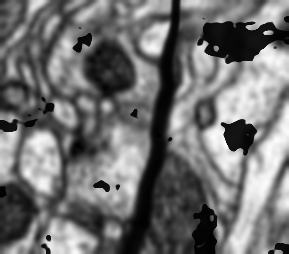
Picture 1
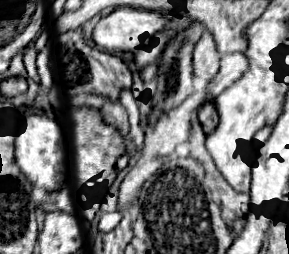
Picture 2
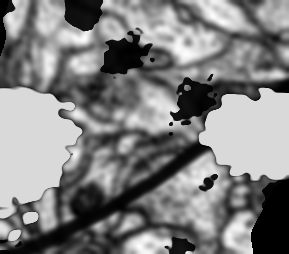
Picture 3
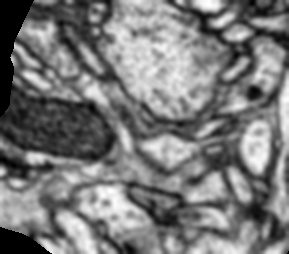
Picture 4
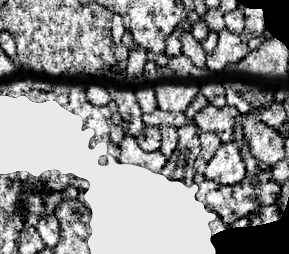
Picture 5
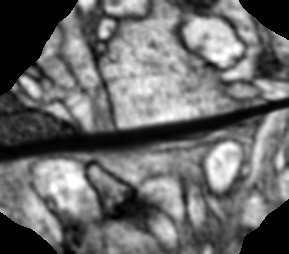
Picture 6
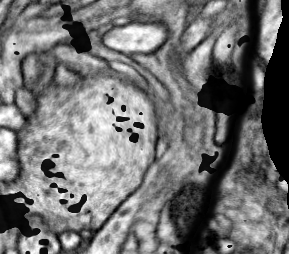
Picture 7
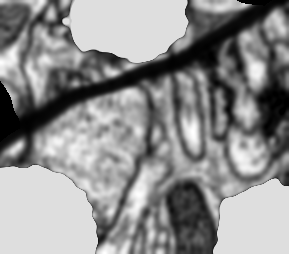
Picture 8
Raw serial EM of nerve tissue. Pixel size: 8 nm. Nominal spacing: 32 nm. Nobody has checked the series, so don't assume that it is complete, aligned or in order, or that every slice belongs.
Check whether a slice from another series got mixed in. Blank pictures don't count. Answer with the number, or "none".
5

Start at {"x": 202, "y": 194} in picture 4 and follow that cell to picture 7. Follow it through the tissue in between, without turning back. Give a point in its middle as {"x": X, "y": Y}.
{"x": 199, "y": 67}

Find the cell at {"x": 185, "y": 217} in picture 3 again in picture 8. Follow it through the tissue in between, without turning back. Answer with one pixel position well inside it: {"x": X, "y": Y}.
{"x": 87, "y": 128}

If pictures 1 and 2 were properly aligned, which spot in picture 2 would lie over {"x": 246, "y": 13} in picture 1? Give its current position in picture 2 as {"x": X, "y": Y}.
{"x": 250, "y": 16}

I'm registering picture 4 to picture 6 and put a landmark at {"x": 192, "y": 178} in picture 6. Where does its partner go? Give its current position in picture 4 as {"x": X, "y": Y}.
{"x": 232, "y": 169}

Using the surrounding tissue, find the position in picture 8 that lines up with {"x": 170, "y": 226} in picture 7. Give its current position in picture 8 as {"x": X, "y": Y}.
{"x": 165, "y": 214}

